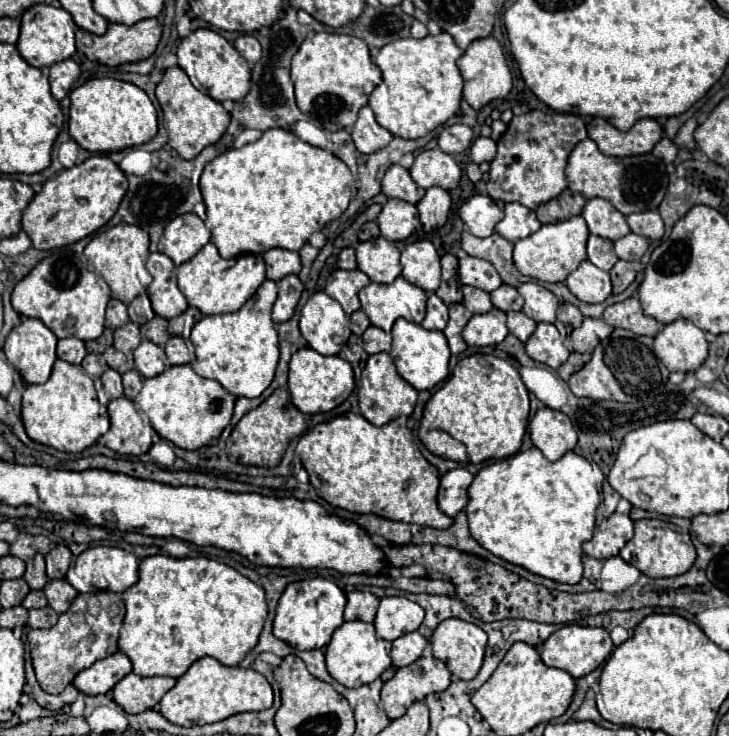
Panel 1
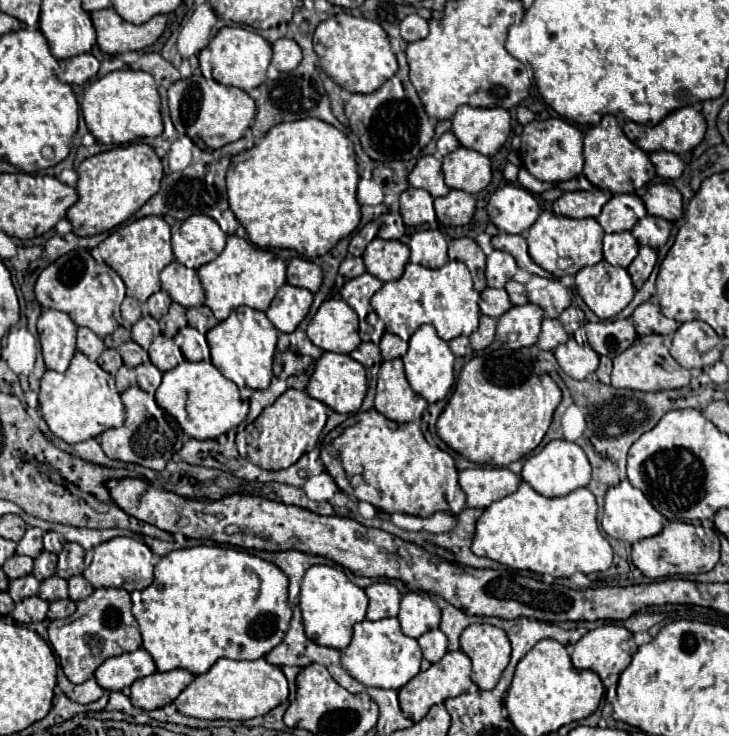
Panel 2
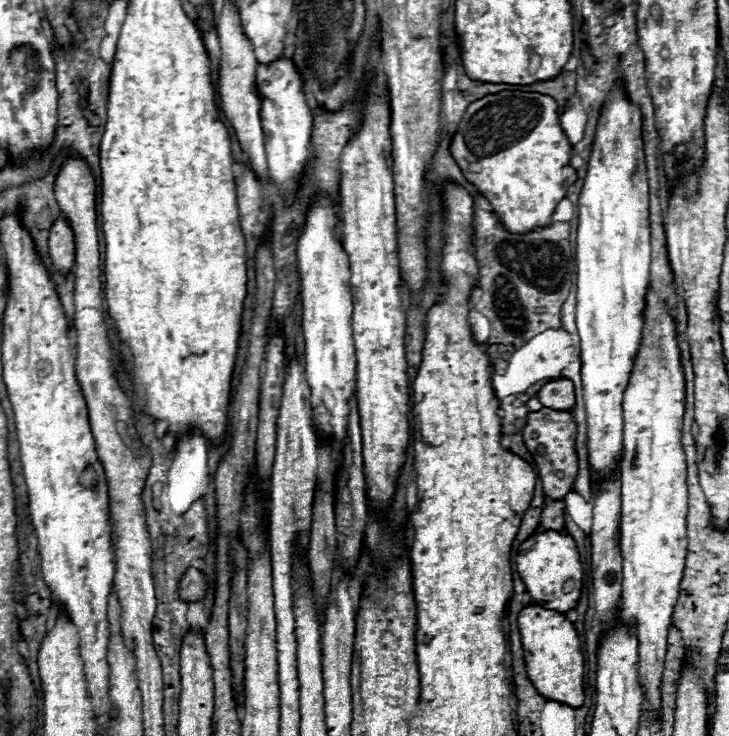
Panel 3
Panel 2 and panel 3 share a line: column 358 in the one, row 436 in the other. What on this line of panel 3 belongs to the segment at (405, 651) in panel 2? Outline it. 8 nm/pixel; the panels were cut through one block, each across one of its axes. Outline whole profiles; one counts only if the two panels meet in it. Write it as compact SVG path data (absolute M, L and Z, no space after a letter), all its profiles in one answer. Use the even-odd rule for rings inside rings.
M658 300L654 306L646 302L642 312L642 342L630 384L624 394L624 458L622 458L622 524L620 524L620 548L622 548L622 618L636 618L636 632L640 642L640 686L654 710L660 708L660 680L666 656L668 626L672 622L674 604L678 598L678 586L684 574L686 562L686 512L688 512L688 474L686 454L682 448L682 420L686 410L686 384L684 368L680 364L678 330L666 300Z

